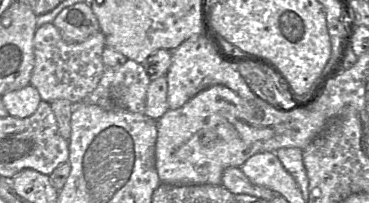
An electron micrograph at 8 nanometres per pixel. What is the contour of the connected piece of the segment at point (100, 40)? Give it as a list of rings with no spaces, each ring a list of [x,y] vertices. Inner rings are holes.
[[[53,24],[38,27],[33,38],[34,67],[30,85],[38,90],[41,100],[49,103],[55,100],[67,100],[72,104],[86,101],[104,73],[102,53],[105,47],[105,36],[100,31],[84,42],[68,43]]]

